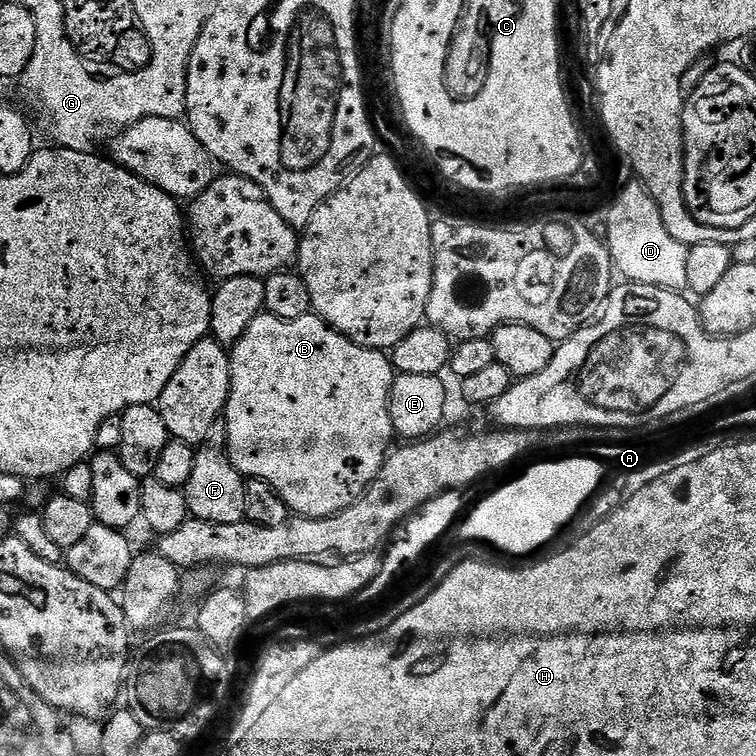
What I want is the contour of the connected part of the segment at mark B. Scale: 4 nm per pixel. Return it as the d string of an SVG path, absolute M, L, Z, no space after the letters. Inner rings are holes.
M261 314L250 322L246 334L237 344L231 345L230 359L232 362L232 385L228 395L228 404L224 407L222 428L228 435L226 451L230 462L241 476L248 480L261 480L269 484L286 502L289 513L305 516L311 520L326 520L352 507L374 482L374 478L382 470L388 453L393 447L394 433L390 418L390 390L394 379L392 361L383 351L375 348L359 348L352 340L347 340L341 332L336 332L330 325L315 314L309 314L297 320L279 320L267 314Z

